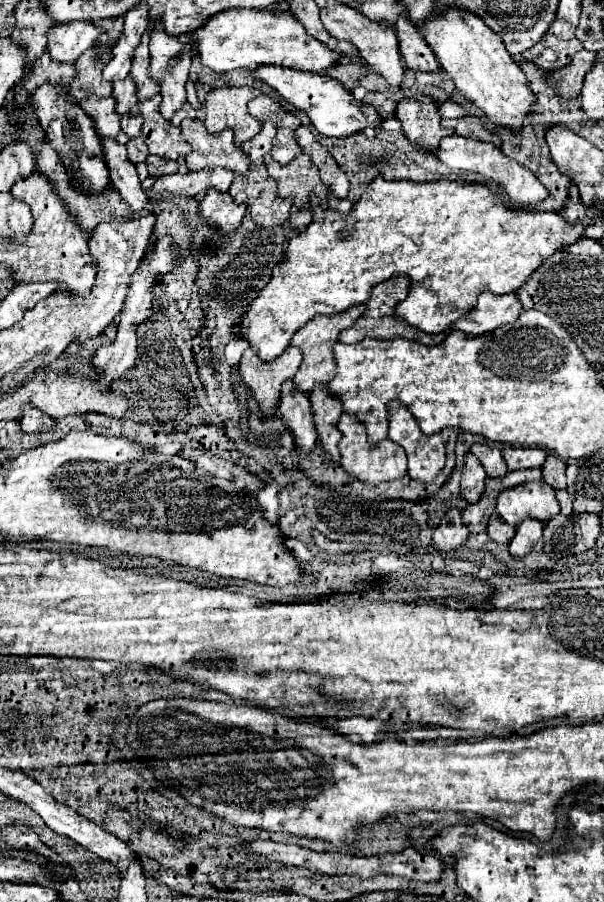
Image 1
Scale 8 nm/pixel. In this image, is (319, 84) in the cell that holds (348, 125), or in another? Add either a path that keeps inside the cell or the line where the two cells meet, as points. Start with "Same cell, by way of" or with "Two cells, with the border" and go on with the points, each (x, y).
Same cell, by way of (334, 107), (324, 89)

